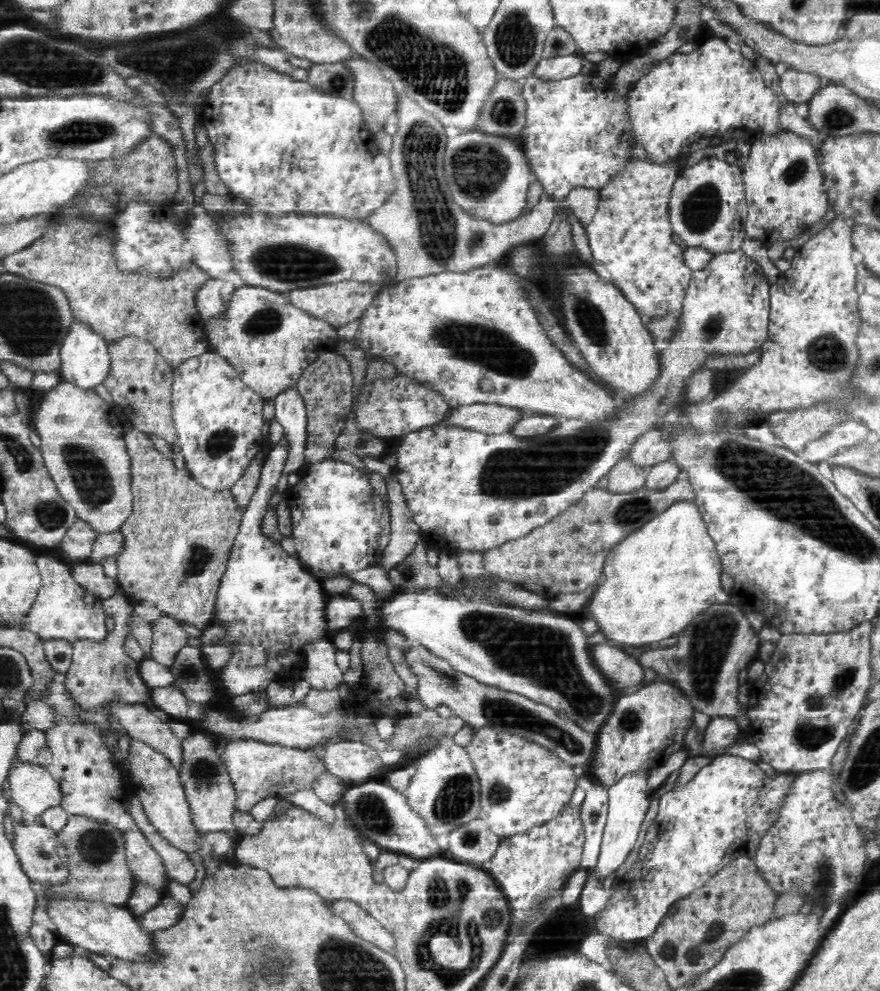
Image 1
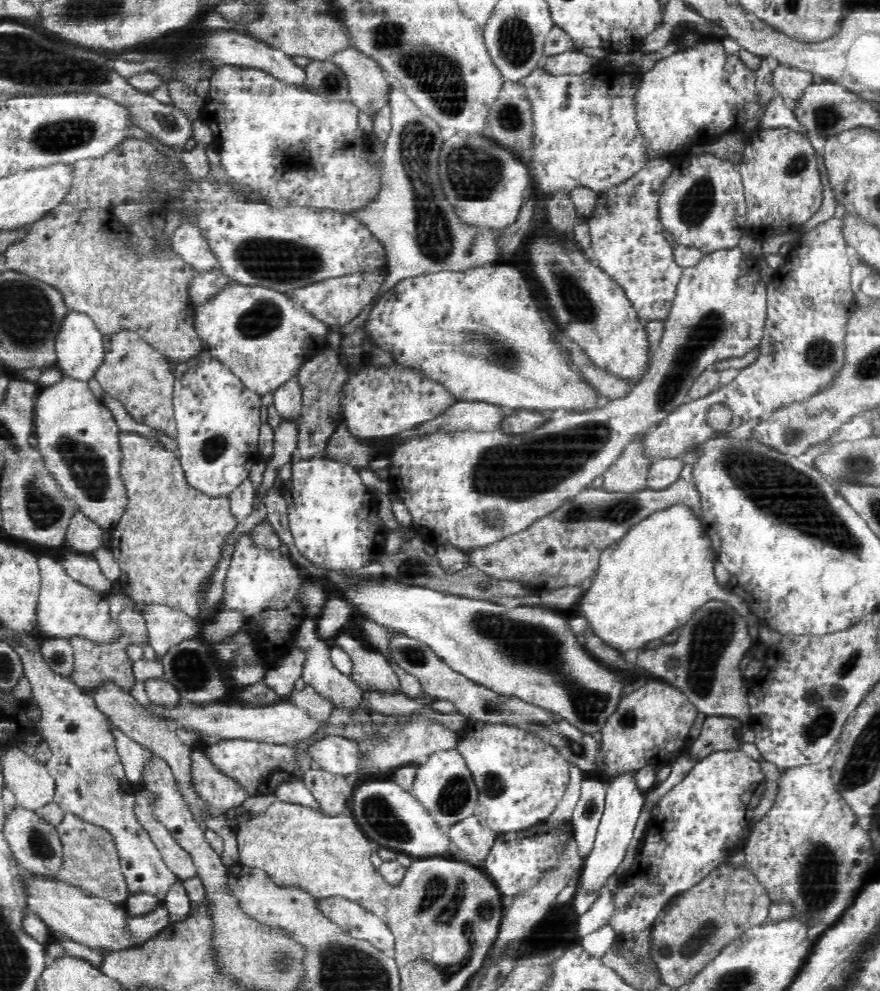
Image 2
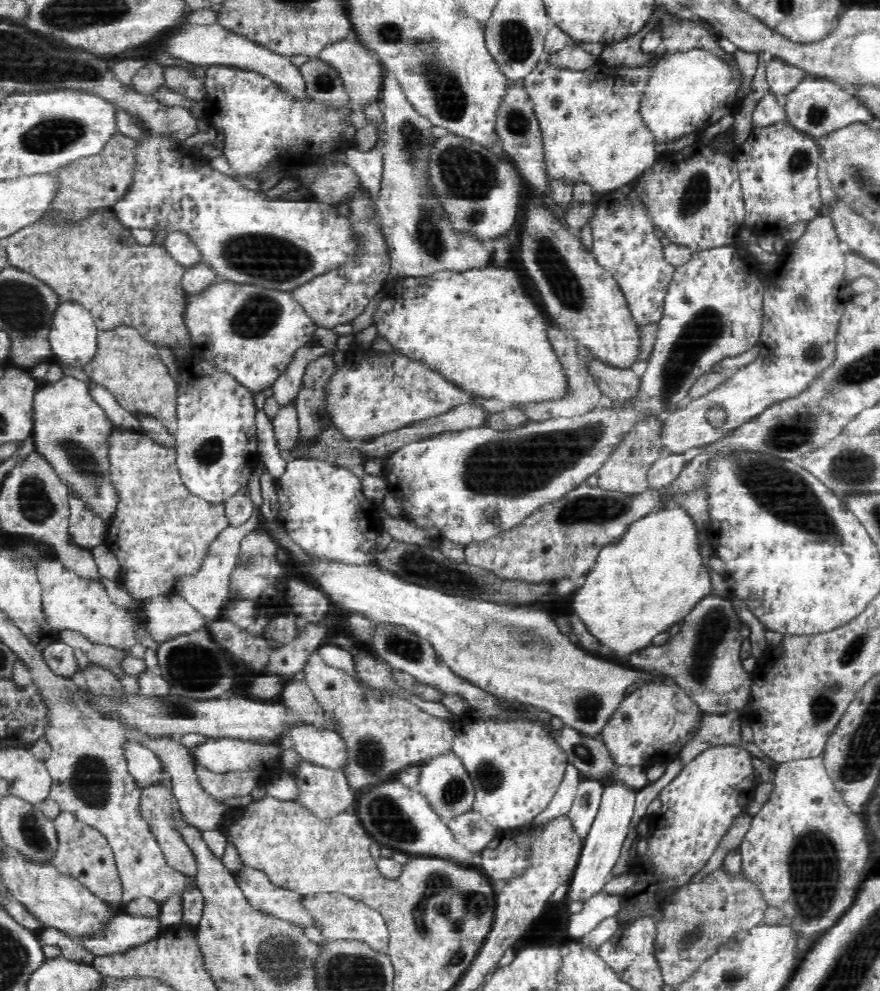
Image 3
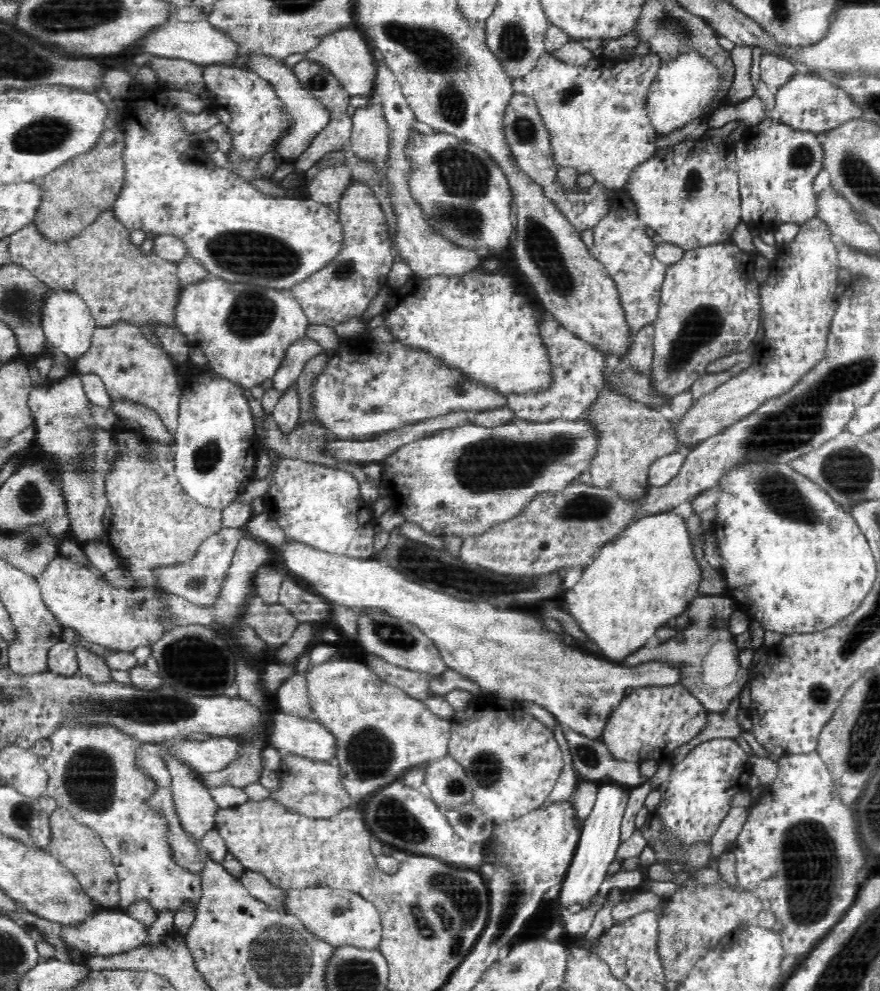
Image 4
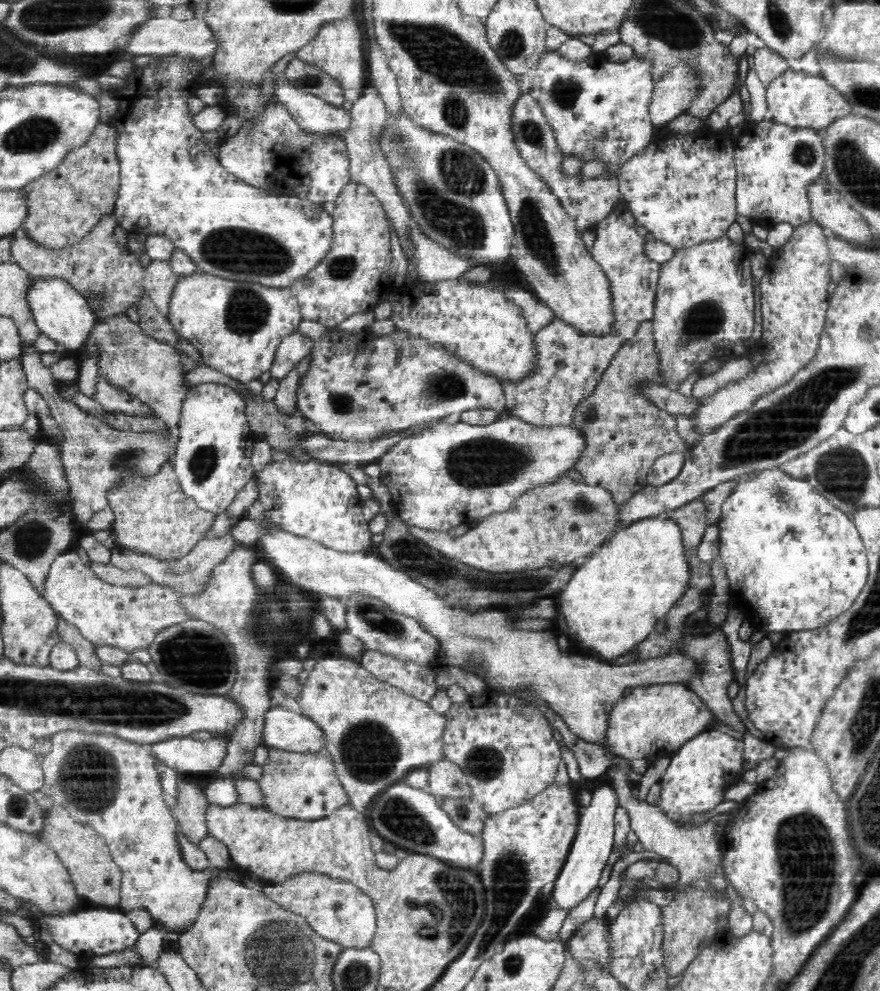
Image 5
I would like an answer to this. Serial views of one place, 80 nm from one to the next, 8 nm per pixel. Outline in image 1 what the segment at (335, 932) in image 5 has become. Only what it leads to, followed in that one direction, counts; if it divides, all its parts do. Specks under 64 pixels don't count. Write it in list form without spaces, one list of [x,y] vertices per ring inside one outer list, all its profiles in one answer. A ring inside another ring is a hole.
[[[333,901],[333,909],[336,914],[349,922],[356,934],[364,940],[379,946],[382,950],[392,952],[394,948],[394,937],[362,907],[354,901]]]

